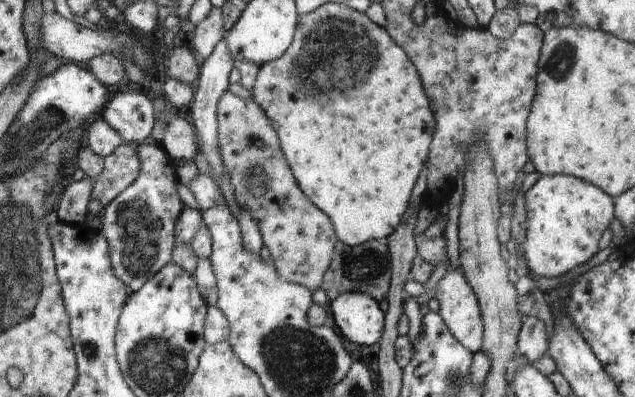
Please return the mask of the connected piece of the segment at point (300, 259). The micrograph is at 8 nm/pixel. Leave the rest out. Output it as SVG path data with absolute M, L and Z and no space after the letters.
M228 89L219 98L218 109L218 146L222 153L222 162L230 177L236 201L241 208L247 208L258 220L263 243L268 247L274 267L284 280L304 285L312 292L321 287L329 263L333 259L333 252L338 236L334 230L333 221L326 212L315 207L297 185L290 165L281 149L278 132L266 112L252 97L236 96Z

